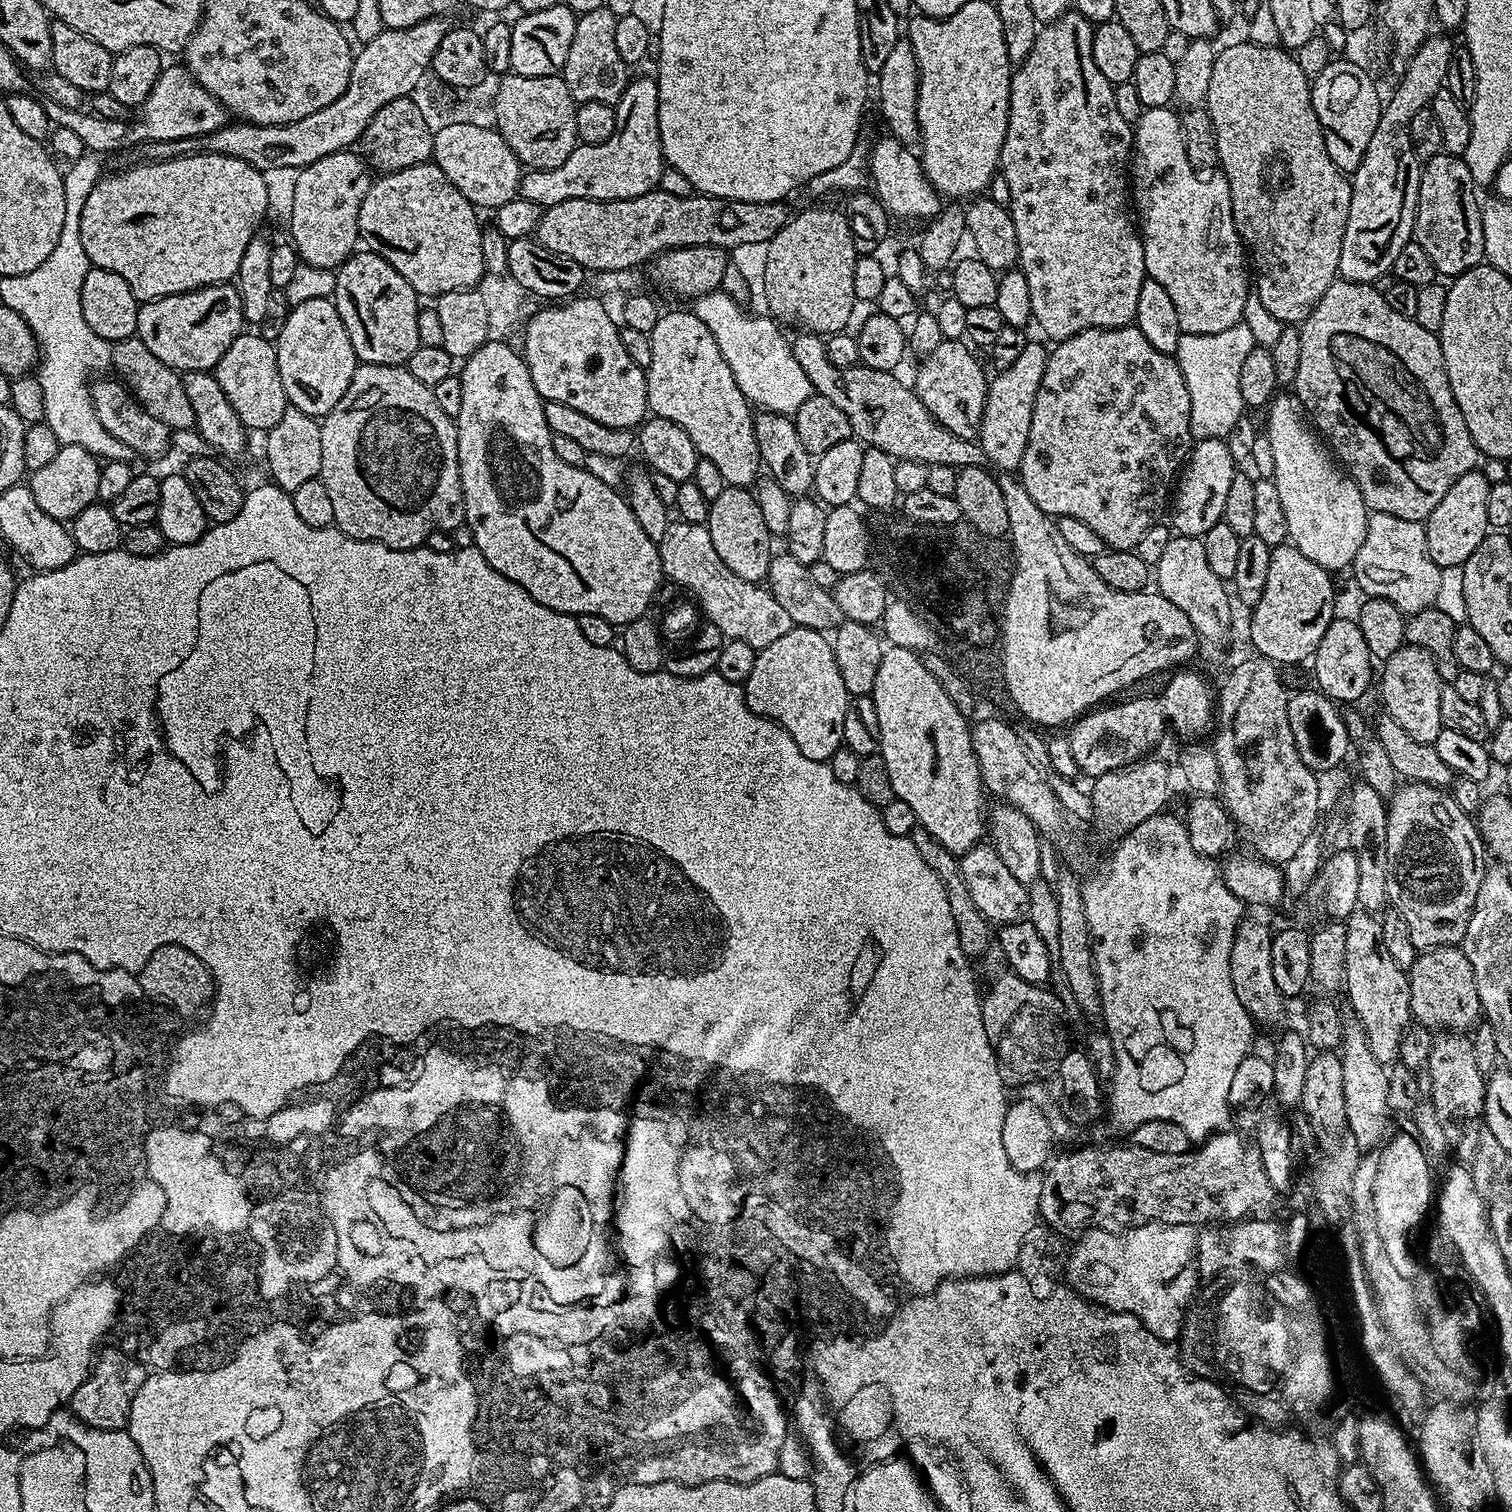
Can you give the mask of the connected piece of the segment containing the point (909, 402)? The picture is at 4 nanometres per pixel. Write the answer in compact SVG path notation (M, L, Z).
M800 334L797 340L793 339L791 341L791 345L794 358L798 358L798 366L802 366L802 370L806 370L806 376L810 378L813 393L830 398L834 405L838 406L843 414L846 414L846 417L850 420L853 437L862 444L880 449L884 453L890 453L895 460L914 460L926 465L942 464L955 468L966 465L978 465L980 467L987 465L985 452L982 451L979 443L973 439L960 439L946 430L946 426L942 426L937 422L930 414L930 410L926 410L926 406L922 406L922 402L916 397L915 391L909 385L907 388L899 380L899 375L896 372L883 372L882 370L874 370L863 366L855 368L834 366L826 354L825 341L816 334Z

